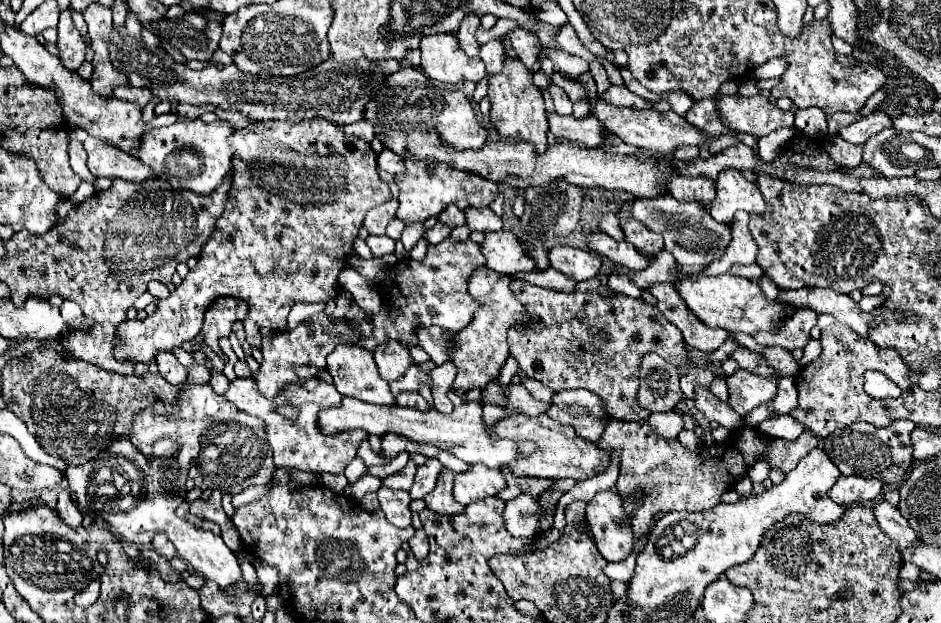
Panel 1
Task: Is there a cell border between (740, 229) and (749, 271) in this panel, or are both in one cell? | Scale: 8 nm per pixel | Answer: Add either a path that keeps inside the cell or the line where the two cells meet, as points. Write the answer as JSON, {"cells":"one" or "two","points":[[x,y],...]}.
{"cells":"two","points":[[729,272],[730,267],[732,267],[732,265],[751,265],[755,262]]}

